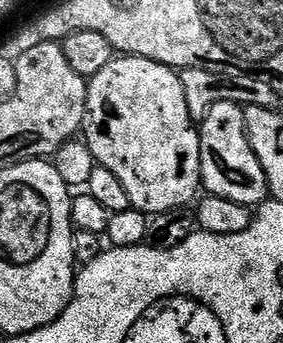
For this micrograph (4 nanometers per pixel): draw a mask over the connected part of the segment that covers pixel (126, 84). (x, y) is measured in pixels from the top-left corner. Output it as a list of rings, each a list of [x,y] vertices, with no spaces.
[[[120,54],[102,66],[98,74],[91,76],[82,140],[92,151],[97,165],[110,170],[110,174],[122,182],[129,205],[149,217],[166,210],[189,207],[197,199],[196,191],[201,191],[200,134],[186,106],[186,94],[182,94],[179,75],[164,64],[141,56]]]

